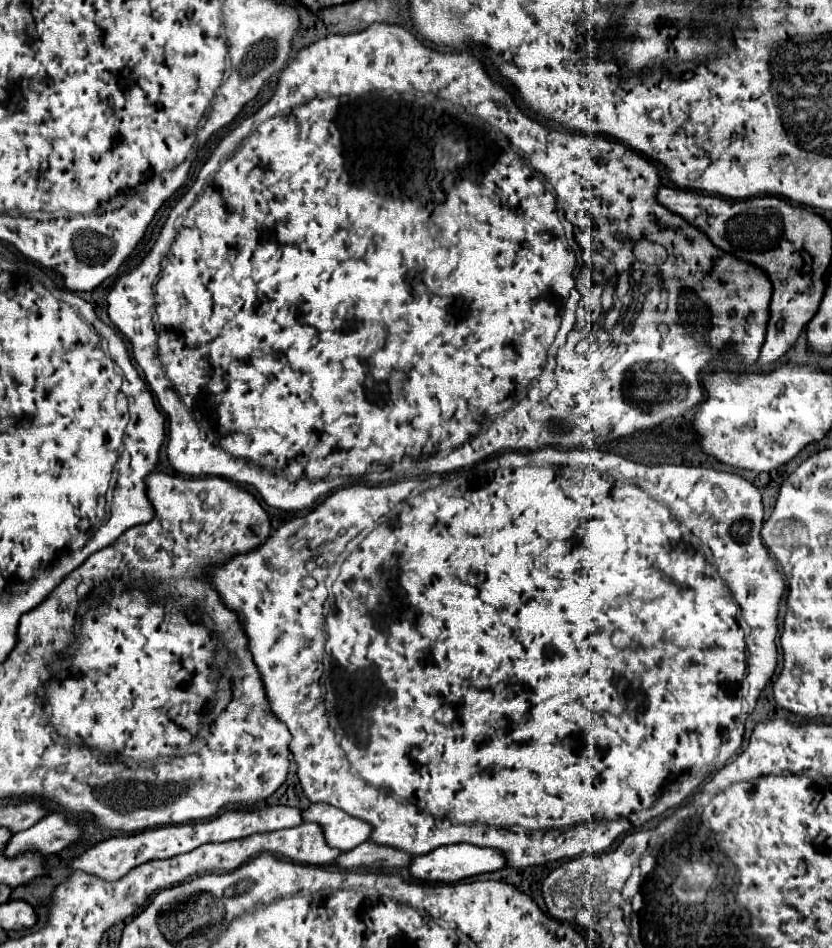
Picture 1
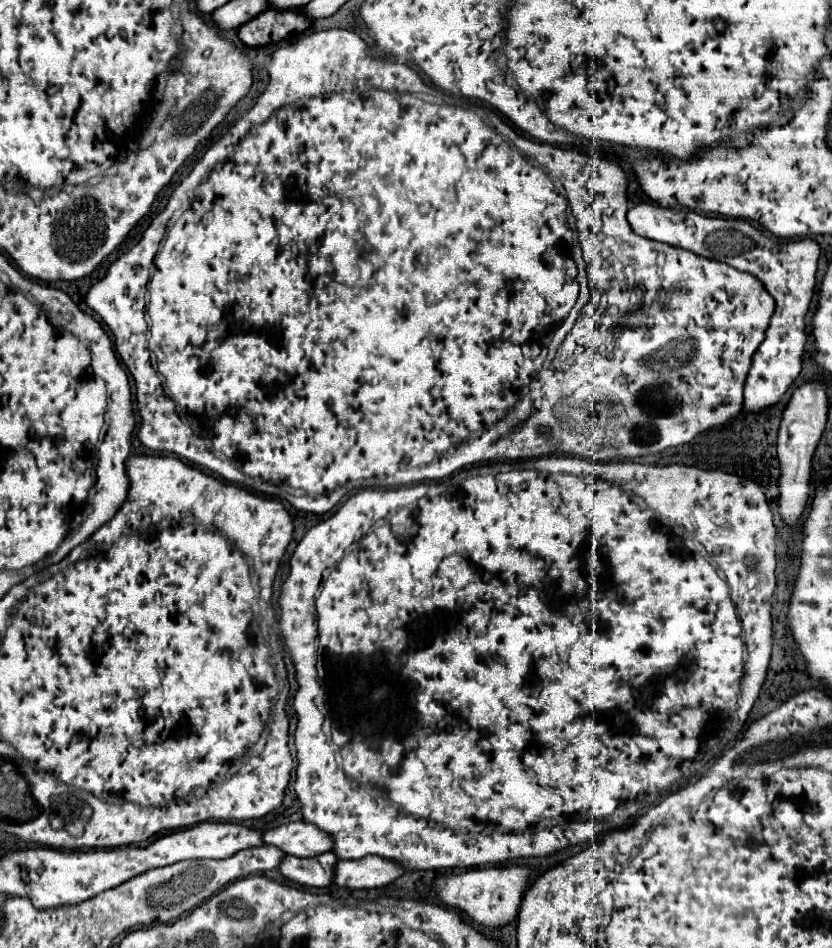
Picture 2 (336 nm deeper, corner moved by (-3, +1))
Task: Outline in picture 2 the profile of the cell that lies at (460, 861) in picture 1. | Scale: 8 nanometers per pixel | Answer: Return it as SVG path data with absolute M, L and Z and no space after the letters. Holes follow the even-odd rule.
M380 856L362 858L356 862L340 860L334 882L346 888L382 888L398 880L404 872L404 866Z

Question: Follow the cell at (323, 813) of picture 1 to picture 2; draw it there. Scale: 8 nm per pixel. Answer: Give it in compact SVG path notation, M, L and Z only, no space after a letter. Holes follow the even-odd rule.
M300 820L300 822L282 824L278 828L264 832L264 844L278 846L280 850L292 856L310 858L332 850L334 838L318 830L314 824Z

